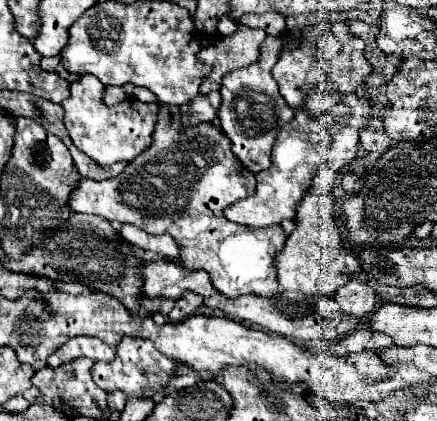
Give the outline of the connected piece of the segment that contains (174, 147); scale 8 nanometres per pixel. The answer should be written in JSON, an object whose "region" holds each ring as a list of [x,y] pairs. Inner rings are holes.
{"region":[[[160,106],[154,144],[136,156],[116,178],[102,182],[80,178],[74,194],[70,194],[70,210],[76,214],[96,214],[110,222],[134,224],[148,234],[168,232],[182,244],[182,266],[188,270],[206,270],[214,288],[226,298],[244,294],[276,296],[274,256],[284,248],[288,238],[282,224],[268,228],[238,226],[224,214],[226,206],[256,190],[255,175],[232,154],[232,144],[220,128],[198,124],[182,130],[178,120],[178,106]]]}

